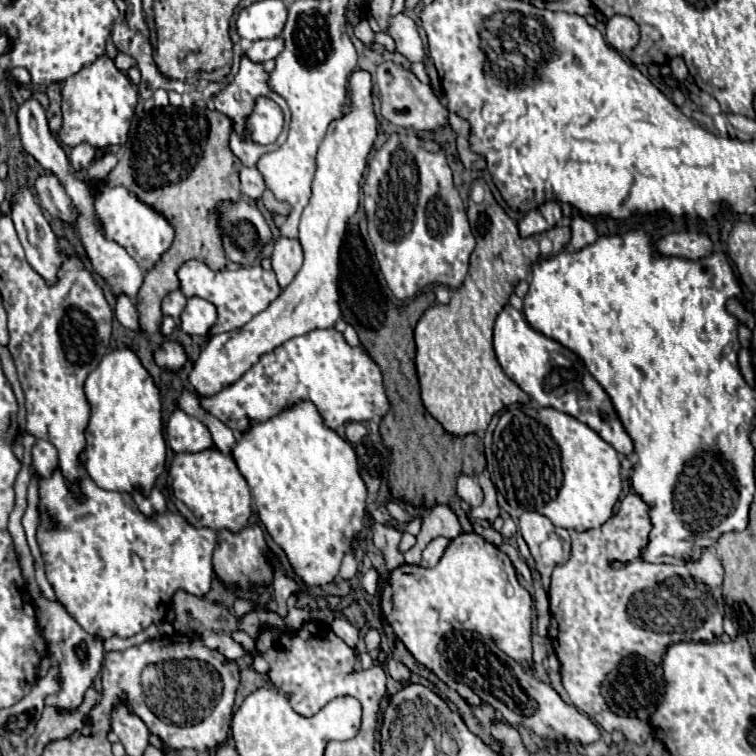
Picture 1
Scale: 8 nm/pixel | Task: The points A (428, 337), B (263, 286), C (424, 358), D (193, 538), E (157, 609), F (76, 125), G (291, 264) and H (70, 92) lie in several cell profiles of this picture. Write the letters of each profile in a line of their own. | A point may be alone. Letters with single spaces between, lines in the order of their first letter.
A C
B
D E
F H
G

